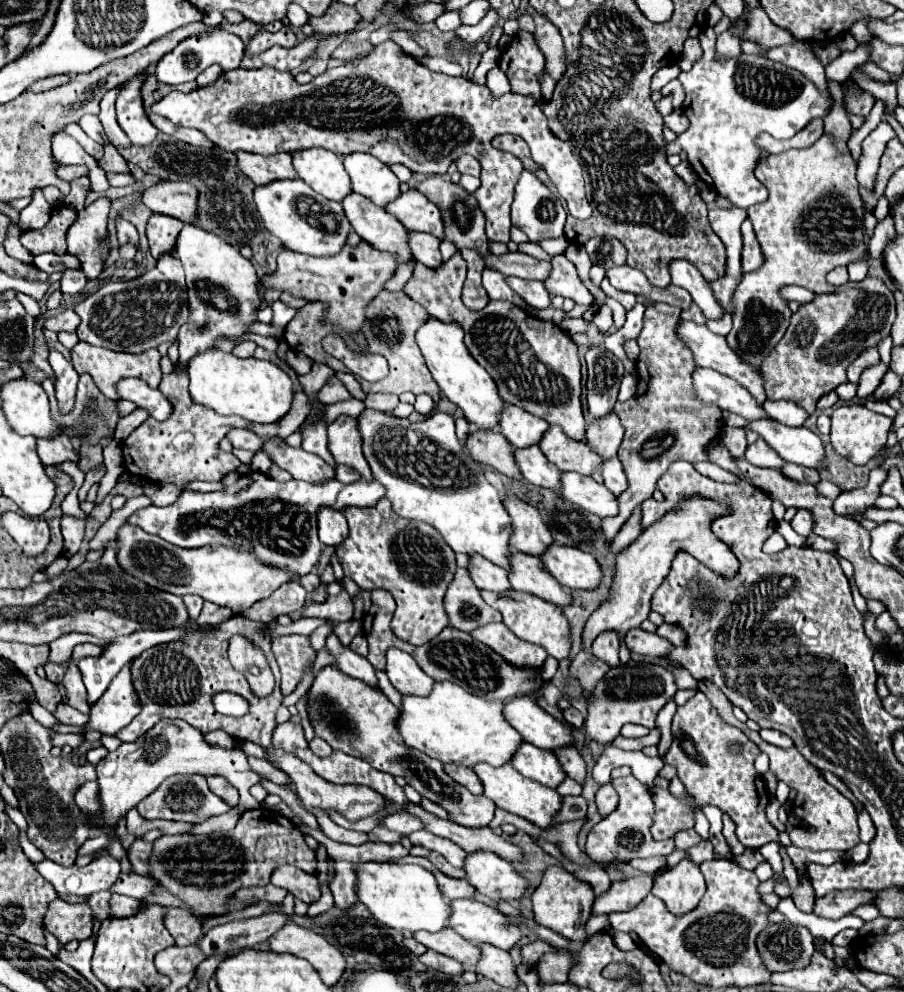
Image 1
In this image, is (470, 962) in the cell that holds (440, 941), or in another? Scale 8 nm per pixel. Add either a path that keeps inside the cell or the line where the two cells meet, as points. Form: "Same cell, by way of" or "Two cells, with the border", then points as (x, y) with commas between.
Same cell, by way of (455, 948)

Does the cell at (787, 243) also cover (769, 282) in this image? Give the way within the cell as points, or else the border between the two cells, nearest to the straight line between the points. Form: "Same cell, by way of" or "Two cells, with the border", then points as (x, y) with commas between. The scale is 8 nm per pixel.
Same cell, by way of (786, 262)

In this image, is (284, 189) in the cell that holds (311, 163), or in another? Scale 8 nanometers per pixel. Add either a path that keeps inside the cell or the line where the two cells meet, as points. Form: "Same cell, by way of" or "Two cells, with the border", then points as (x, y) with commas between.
Two cells, with the border (297, 177), (301, 178), (314, 192), (321, 194), (324, 198), (341, 203)

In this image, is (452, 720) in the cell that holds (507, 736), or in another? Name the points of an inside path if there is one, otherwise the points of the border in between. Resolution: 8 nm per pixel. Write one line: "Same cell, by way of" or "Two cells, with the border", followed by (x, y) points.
Same cell, by way of (492, 727)

